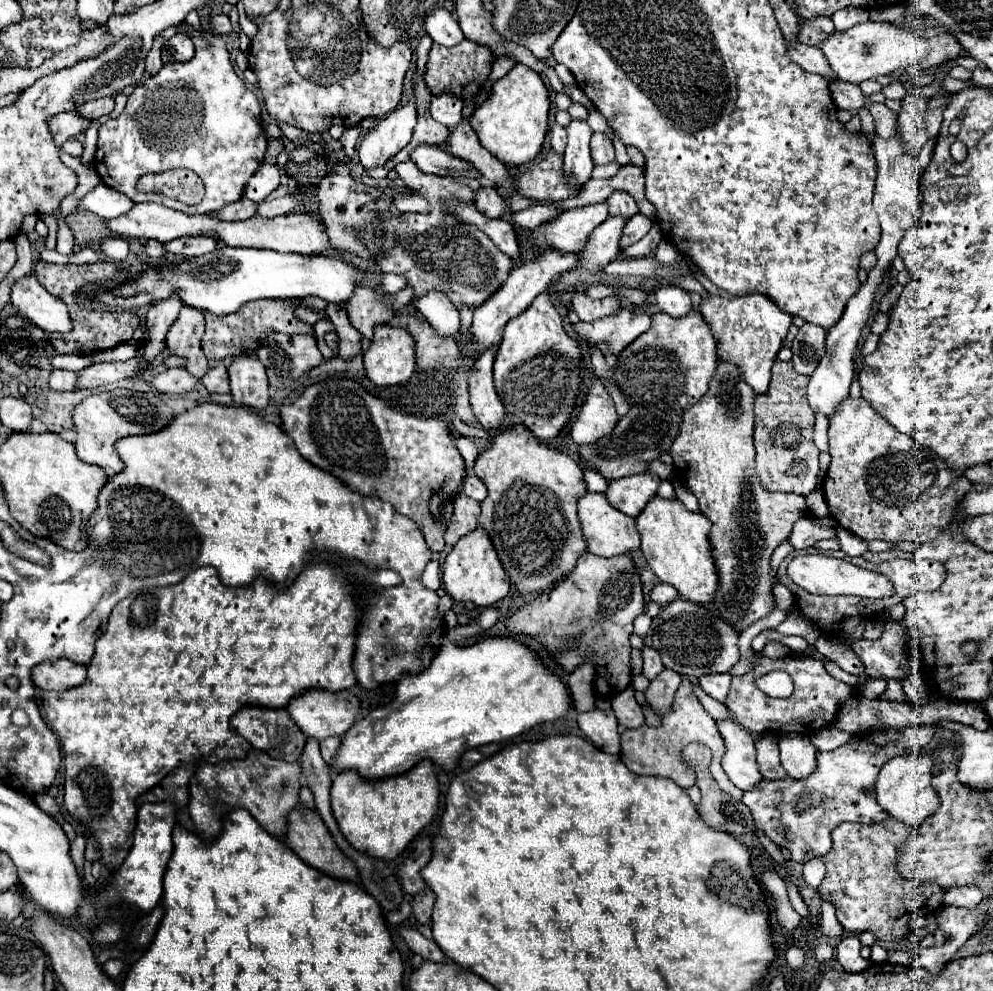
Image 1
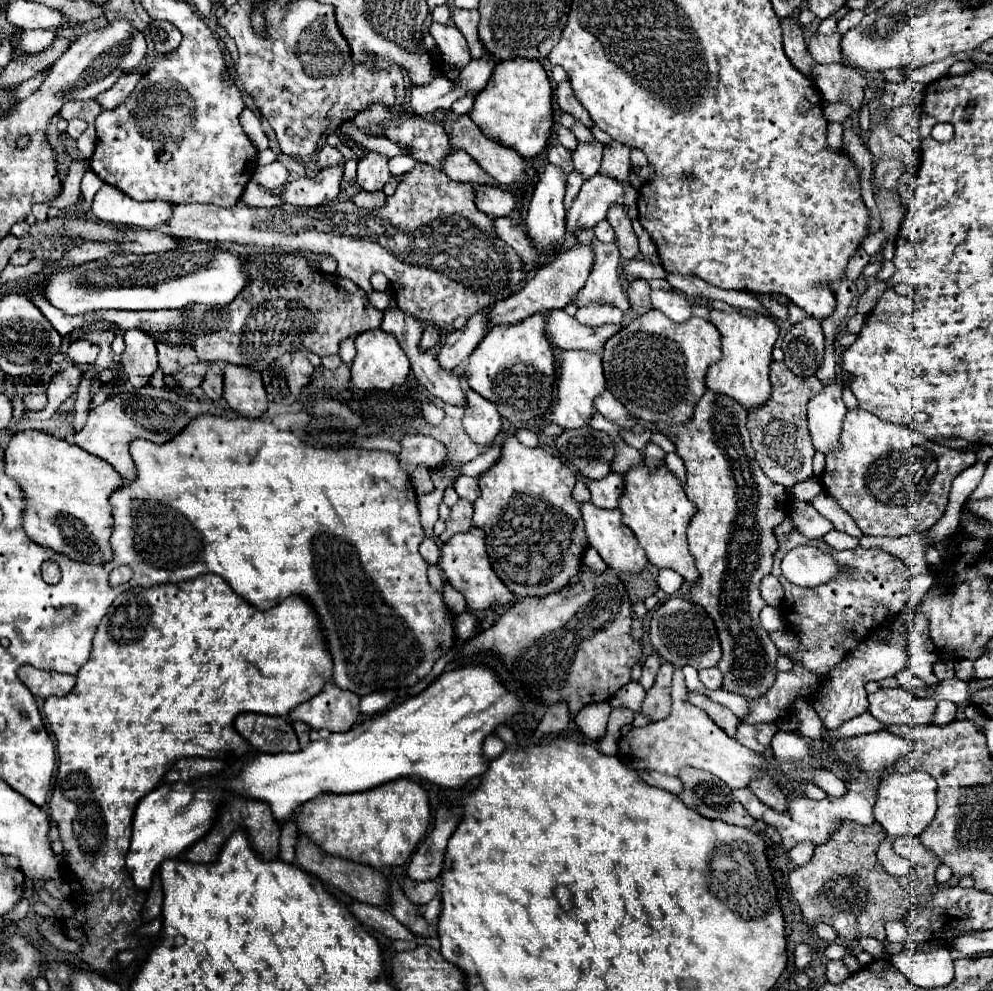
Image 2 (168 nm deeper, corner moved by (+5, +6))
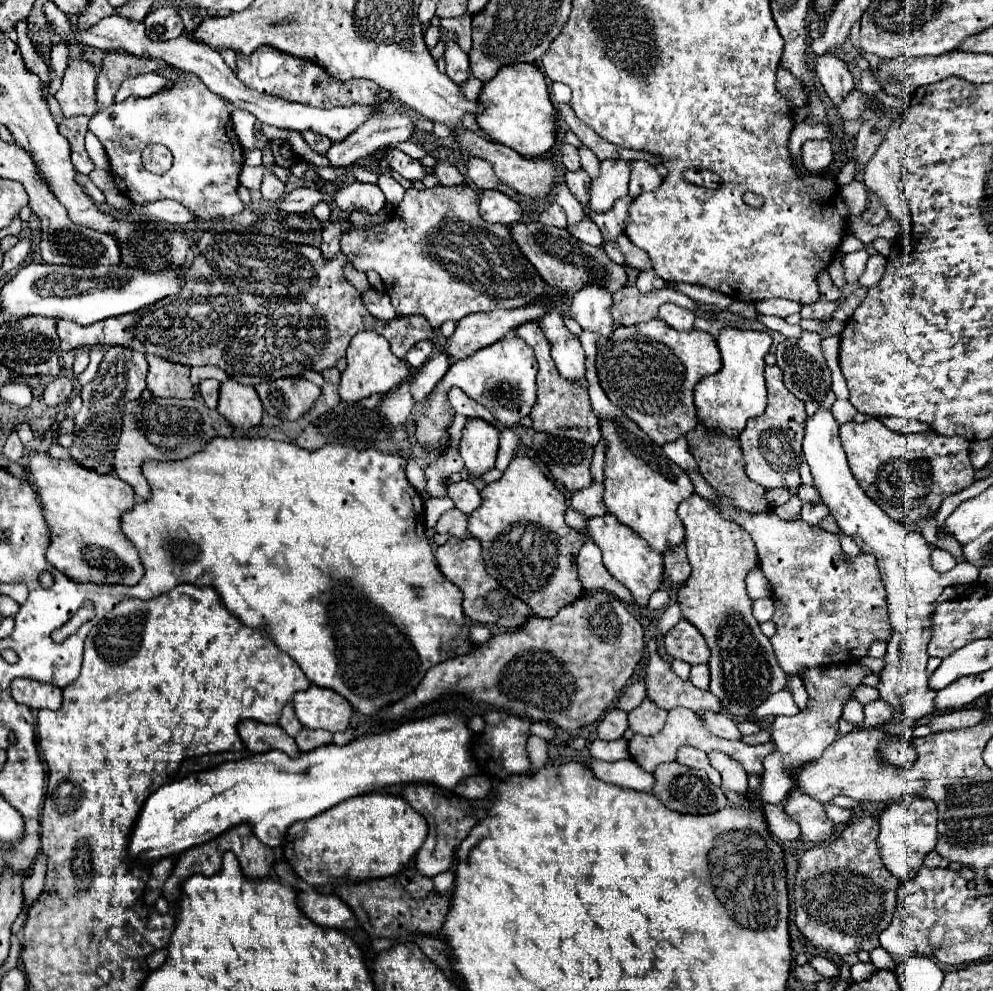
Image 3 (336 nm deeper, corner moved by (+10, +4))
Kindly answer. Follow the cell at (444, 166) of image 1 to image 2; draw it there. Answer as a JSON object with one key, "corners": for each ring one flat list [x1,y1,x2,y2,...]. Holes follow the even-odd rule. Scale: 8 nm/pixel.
{"corners":[[456,151,446,155,446,159,442,159,442,171,454,179,454,181,462,181,462,183,480,183,480,185,494,185,496,181,464,151]]}

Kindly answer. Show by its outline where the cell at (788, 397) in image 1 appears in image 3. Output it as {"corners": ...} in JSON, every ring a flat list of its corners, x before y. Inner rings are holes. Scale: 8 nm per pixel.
{"corners":[[777,365,765,369,767,379,767,391,769,391,769,403,761,417,751,419,747,427,741,431,741,451,745,459,745,473,751,481,759,483,765,489,773,487,787,487,797,489,799,479,799,463,801,463,801,441,803,441,803,429,805,429,805,405,785,389,783,385,783,373]]}

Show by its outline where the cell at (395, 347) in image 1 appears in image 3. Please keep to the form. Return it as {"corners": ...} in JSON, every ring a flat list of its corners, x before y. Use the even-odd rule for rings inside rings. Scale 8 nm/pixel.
{"corners":[[361,331,349,343,347,369,341,373,339,395,347,403,357,403,375,393,387,393,399,387,407,379,407,375,409,375,409,365,391,353,389,343,383,335,373,333,373,331]]}

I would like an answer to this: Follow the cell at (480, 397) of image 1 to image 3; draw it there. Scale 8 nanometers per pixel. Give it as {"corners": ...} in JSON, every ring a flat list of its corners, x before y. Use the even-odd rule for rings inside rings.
{"corners":[[469,419,463,429,463,437,459,443,461,457,465,461,465,469,473,477,481,477,483,473,495,467,499,449,499,431,495,425,483,419]]}

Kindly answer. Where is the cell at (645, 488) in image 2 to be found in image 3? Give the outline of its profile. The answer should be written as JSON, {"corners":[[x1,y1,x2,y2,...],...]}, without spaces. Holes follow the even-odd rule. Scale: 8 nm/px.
{"corners":[[615,417,615,419,601,419,601,437,607,443,605,451,605,505,609,513,613,513,623,525,631,527,639,537,643,537,651,549,657,549,659,553,665,553,673,549,677,543,683,543,683,523,677,515,677,507,683,499,693,495,693,483,689,481,689,475,675,465,665,453,663,447,653,443,649,435,645,435,635,421,629,421,629,417]]}

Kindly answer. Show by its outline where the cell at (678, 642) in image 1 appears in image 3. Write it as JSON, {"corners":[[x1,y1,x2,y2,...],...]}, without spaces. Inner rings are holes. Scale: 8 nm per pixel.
{"corners":[[681,619,665,635,665,649,667,649,667,657,687,661,689,665,699,665,709,661,709,647,703,635,685,619]]}

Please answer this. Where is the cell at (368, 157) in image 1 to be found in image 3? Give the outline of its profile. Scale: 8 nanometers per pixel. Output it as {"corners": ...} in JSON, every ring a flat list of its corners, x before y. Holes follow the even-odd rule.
{"corners":[[359,181,339,187,333,195,333,201,345,213,363,211,373,215,385,207,385,195,377,185,359,183]]}

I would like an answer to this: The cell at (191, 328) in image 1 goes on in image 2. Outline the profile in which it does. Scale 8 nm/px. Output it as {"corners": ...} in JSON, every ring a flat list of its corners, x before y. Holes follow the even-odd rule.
{"corners":[[158,343,158,361,160,361,160,369,166,375,166,385,176,389,176,383,172,379,172,373,188,363,198,363,198,355,190,345,182,345,182,347,174,347,170,343]]}

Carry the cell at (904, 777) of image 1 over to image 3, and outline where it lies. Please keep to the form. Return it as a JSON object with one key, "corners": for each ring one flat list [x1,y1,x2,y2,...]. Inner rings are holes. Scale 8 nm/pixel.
{"corners":[[913,799,907,803,893,803,881,813,879,825,881,825,881,833,877,845,881,849,885,867,901,881,909,881,909,877,917,877,917,871,921,869,925,855,931,853,937,845,937,809,933,801]]}

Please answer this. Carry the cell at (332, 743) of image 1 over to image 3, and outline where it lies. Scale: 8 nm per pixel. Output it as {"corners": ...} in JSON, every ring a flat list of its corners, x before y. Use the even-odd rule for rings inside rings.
{"corners":[[303,727,301,733,297,733,295,741,297,741,297,745,299,745,299,749,301,749,303,753,309,753,309,751,313,751,313,749,331,745,333,735,331,735,329,731,313,731,313,729]]}

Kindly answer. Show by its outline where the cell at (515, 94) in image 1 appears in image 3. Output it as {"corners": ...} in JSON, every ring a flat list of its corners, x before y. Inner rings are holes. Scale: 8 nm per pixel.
{"corners":[[515,63,501,67,497,75,483,85,479,101,485,111,477,117,477,123,493,141,515,149,523,157,539,157,555,145,557,111,549,101,545,77,537,65]]}

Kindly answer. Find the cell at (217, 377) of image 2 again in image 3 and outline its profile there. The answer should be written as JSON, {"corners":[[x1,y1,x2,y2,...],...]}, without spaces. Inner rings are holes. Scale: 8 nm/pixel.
{"corners":[[205,379,205,381,201,381,201,385,199,385,201,397,203,397,203,401,205,401,205,405,207,405,209,409,215,409,215,407,217,407,219,387,221,387,221,383,217,383,215,379]]}

